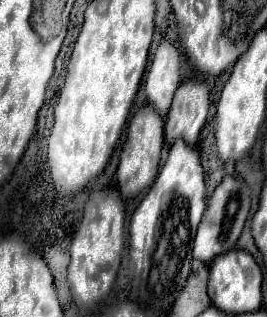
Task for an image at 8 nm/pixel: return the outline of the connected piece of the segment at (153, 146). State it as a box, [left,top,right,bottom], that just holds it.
[118,104,164,198]

